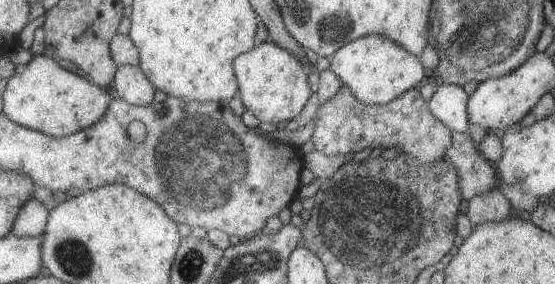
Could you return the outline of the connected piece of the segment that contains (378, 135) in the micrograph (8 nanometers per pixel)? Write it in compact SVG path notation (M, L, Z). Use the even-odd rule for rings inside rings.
M341 85L333 96L318 106L312 122L314 129L309 140L314 149L324 155L350 156L366 148L393 148L397 154L408 154L420 164L432 164L434 160L445 157L444 152L452 142L450 130L432 116L427 102L414 87L387 104L366 105Z

